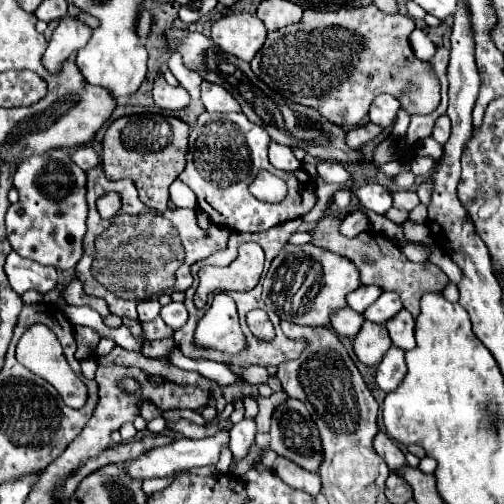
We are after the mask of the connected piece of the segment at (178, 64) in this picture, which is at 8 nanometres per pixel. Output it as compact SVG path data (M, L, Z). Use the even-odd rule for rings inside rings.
M173 51L171 59L169 59L169 69L171 69L173 75L177 77L177 81L189 89L189 95L191 95L193 99L197 99L197 95L199 95L199 85L201 85L203 79L201 79L199 71L193 71L193 69L185 67L179 51Z

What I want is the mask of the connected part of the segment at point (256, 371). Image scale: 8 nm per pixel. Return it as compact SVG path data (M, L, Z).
M255 365L255 367L229 367L229 369L233 373L237 373L241 379L245 379L247 383L251 383L251 385L267 383L267 379L269 379L267 369L265 367L259 367L259 365Z

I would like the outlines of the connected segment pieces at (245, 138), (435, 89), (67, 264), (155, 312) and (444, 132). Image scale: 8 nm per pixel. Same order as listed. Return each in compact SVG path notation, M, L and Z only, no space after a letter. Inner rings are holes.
M201 113L197 125L193 125L189 137L189 151L187 151L187 167L179 175L179 179L189 185L197 195L197 205L201 211L209 215L209 219L227 229L235 231L267 231L275 225L285 221L303 217L309 213L315 203L315 183L311 175L303 169L301 173L287 173L275 169L267 159L271 137L263 127L251 123L243 113ZM259 169L267 169L269 173L281 177L287 183L287 197L281 203L263 203L249 195L247 185L255 179Z
M375 5L359 7L359 9L339 9L339 11L307 9L301 21L277 31L269 31L263 49L251 61L251 69L255 71L255 75L259 75L259 79L263 79L267 85L279 91L283 97L319 109L319 113L325 119L341 127L355 127L363 123L363 119L369 115L369 105L373 97L381 93L389 93L395 99L399 99L401 107L409 115L427 115L439 105L439 79L435 77L427 61L419 61L415 57L409 45L409 35L413 29L415 29L415 21L411 17L399 13L385 15ZM345 69L351 69L351 73L347 75L341 73L339 77L337 73L333 73Z
M51 149L43 155L21 159L13 187L19 193L19 201L9 205L5 217L7 239L13 251L61 271L75 267L83 257L83 237L87 233L87 173L71 161L67 149Z
M139 301L137 305L137 311L139 311L139 319L145 323L145 321L153 321L155 317L159 317L159 301Z
M441 115L441 117L435 121L435 127L433 127L433 137L435 137L435 141L439 141L441 145L445 145L445 143L447 143L449 129L451 129L449 117L447 117L447 115Z

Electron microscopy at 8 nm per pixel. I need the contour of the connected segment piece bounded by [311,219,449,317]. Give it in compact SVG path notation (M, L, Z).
M323 219L311 233L313 233L313 245L319 245L321 249L327 249L327 251L333 251L337 255L351 259L361 273L363 285L379 285L379 287L389 285L383 291L395 291L401 297L403 307L413 317L419 315L421 295L427 291L443 291L443 287L449 281L447 275L433 263L411 263L399 251L399 247L381 233L361 233L355 239L347 239L339 233L339 221L337 219Z

